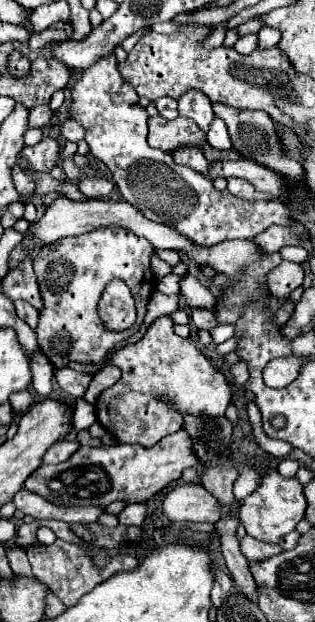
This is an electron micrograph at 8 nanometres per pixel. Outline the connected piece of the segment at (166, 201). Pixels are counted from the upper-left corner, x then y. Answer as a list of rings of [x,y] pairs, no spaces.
[[[115,50],[101,56],[93,66],[81,70],[75,76],[67,116],[85,128],[85,142],[89,144],[91,154],[109,166],[123,200],[135,204],[147,218],[179,228],[179,232],[183,232],[197,244],[211,246],[233,238],[253,238],[267,230],[271,224],[291,222],[291,210],[281,200],[243,200],[231,196],[231,192],[227,190],[219,192],[213,188],[211,178],[199,176],[199,172],[191,172],[191,168],[181,168],[171,160],[171,154],[167,152],[159,152],[155,148],[151,150],[151,146],[147,144],[147,112],[145,108],[141,108],[135,88],[127,80],[123,80],[117,68]]]

